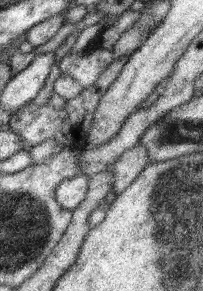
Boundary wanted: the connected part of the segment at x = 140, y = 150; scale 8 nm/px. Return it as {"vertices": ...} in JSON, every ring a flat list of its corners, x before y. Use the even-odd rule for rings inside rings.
{"vertices":[[140,145,126,149,112,162,113,181,110,191,121,193,149,163,147,150]]}

